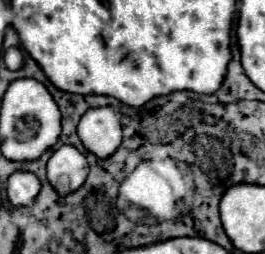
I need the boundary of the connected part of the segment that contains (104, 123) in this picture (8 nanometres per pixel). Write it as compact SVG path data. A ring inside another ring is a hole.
M91 108L83 114L77 134L87 152L97 158L109 158L121 146L121 122L113 108Z

